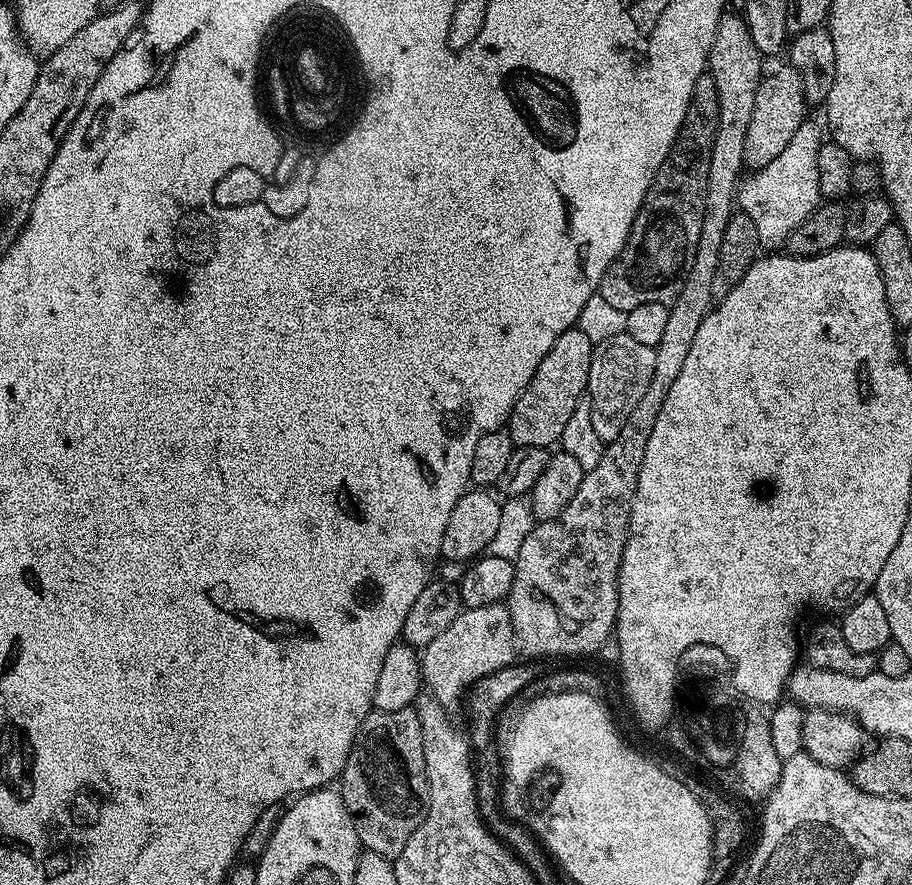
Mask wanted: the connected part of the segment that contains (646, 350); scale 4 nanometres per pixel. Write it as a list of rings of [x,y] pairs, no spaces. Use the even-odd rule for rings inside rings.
[[[627,334],[606,338],[593,347],[586,396],[590,402],[590,422],[594,422],[594,431],[600,440],[607,442],[622,434],[626,418],[630,418],[634,406],[638,406],[638,401],[642,399],[642,394],[646,394],[650,378],[654,378],[655,353],[654,348],[642,346],[642,342]]]

